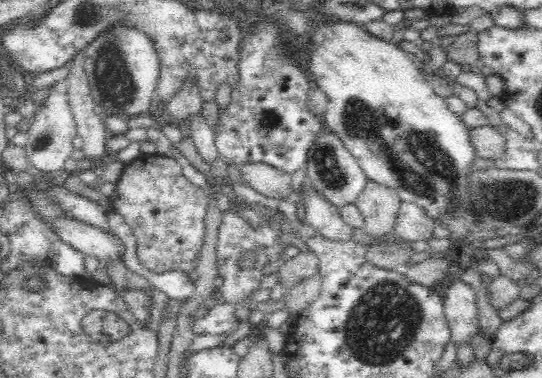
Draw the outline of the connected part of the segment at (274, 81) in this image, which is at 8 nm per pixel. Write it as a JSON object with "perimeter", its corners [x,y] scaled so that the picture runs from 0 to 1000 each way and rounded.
{"perimeter":[[[483,53],[461,71],[450,103],[452,119],[443,132],[448,146],[443,183],[446,209],[439,230],[428,235],[424,275],[415,291],[404,294],[402,331],[393,344],[402,413],[413,415],[421,437],[483,429],[542,463],[563,429],[570,384],[576,384],[585,352],[600,339],[594,317],[566,286],[574,233],[565,188],[554,183],[552,172],[535,156],[535,146],[526,140],[522,148],[515,111],[531,108],[526,106],[524,87],[528,82],[518,82],[507,61]]]}

